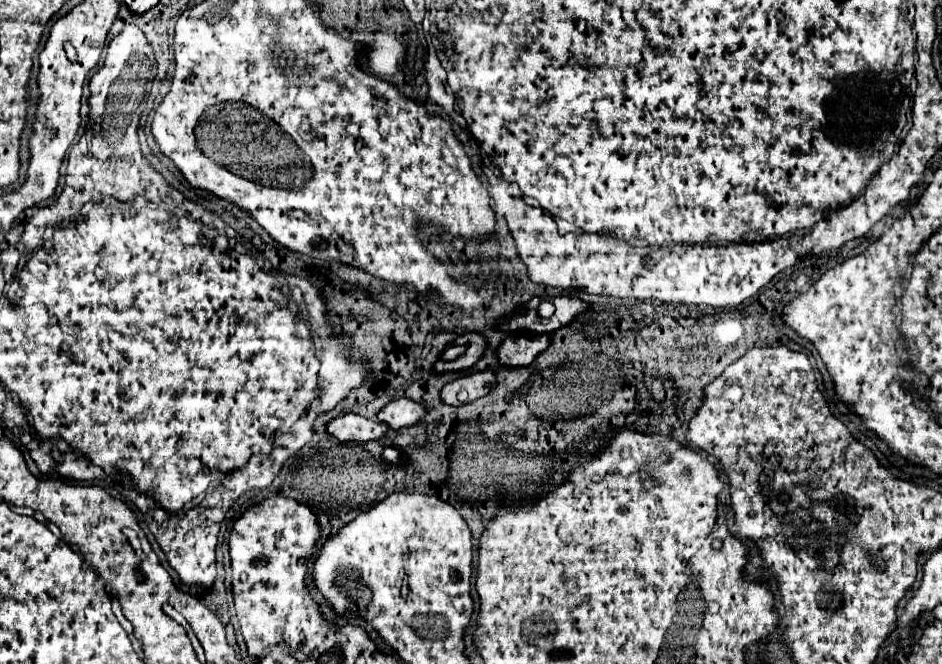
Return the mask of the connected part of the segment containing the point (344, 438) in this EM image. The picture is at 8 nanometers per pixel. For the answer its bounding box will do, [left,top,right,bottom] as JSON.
[327,414,387,442]

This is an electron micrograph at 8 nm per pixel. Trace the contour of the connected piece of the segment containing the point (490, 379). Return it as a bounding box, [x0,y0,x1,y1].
[441,370,495,406]

